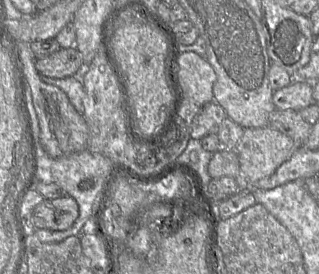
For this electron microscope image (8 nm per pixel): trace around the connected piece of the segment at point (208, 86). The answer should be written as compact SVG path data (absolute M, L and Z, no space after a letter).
M183 52L178 58L178 78L184 96L199 106L214 100L216 73L210 63L195 52Z

